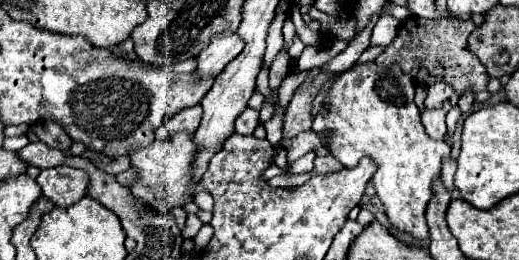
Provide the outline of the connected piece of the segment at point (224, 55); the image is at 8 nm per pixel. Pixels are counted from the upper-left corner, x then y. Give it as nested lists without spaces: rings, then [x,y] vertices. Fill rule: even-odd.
[[[232,31],[218,33],[212,37],[210,45],[204,47],[202,53],[198,55],[196,71],[200,75],[218,75],[234,57],[242,53],[242,49],[244,49],[244,41],[238,33]]]

